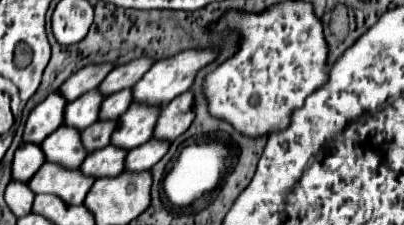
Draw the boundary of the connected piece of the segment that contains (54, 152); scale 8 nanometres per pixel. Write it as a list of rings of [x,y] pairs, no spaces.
[[[61,126],[43,140],[43,152],[49,162],[65,168],[79,168],[87,158],[87,150],[81,142],[81,132],[69,126]]]

